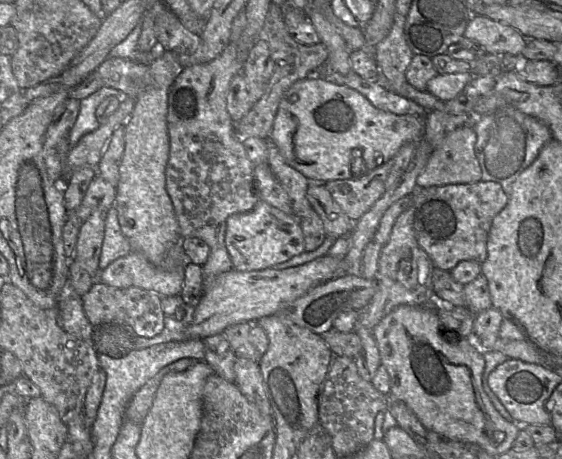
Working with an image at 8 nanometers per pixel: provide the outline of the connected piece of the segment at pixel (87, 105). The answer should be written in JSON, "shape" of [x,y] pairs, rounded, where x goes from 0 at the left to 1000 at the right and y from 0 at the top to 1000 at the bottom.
{"shape":[[[183,187],[155,214],[142,218],[141,246],[123,285],[121,307],[125,325],[142,301],[176,277],[178,268],[169,255],[169,240],[174,229],[194,209],[206,209],[212,214],[212,220],[214,216],[221,216],[219,203],[203,192]]]}

